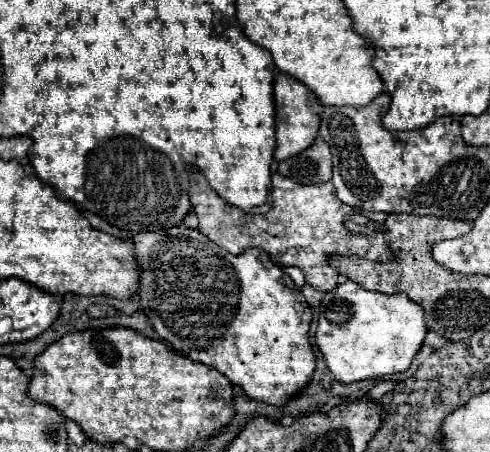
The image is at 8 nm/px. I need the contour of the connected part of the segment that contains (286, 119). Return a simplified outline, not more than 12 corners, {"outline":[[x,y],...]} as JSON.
{"outline":[[288,74],[274,76],[276,150],[286,160],[318,136],[322,106]]}

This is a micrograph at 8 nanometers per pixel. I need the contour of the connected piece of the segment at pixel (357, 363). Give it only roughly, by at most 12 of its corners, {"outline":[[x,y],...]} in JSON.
{"outline":[[352,280],[314,338],[334,378],[408,370],[428,330],[406,294]]}

